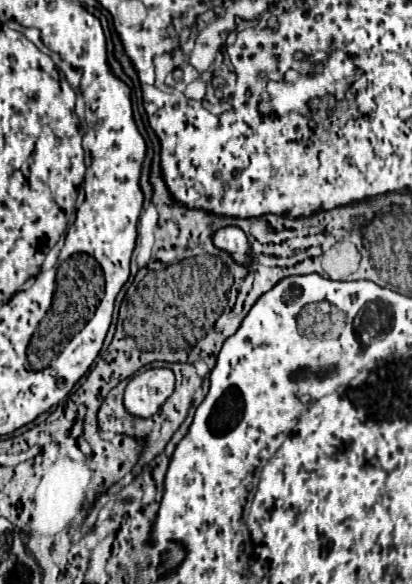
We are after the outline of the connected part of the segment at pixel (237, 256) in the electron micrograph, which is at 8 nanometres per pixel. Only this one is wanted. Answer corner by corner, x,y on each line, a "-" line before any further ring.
234,225
222,227
212,235
212,241
218,249
228,251
234,257
234,261
238,261
238,263
248,263
250,261
248,237
244,235
244,231
240,227
234,227

